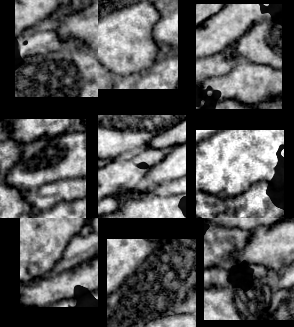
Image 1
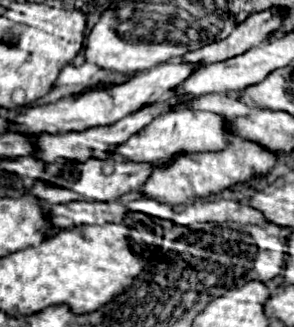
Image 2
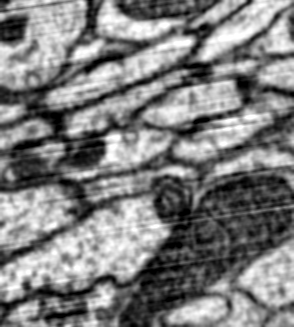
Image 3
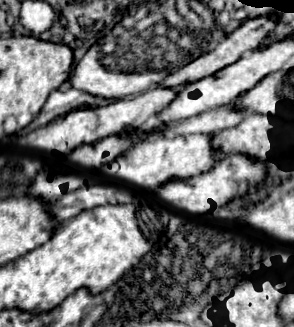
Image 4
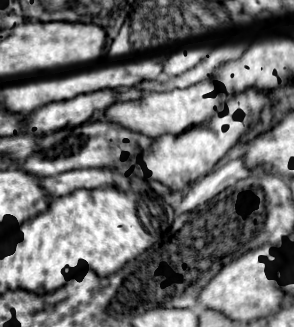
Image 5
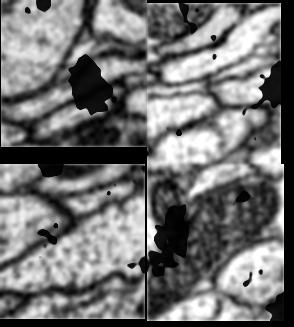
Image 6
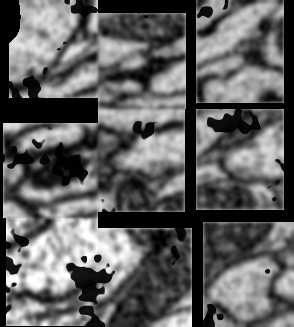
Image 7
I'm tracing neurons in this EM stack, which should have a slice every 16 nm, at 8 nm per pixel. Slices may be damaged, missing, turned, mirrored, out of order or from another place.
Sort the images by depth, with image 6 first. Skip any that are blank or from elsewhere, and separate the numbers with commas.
6, 7, 5, 1, 4, 2, 3

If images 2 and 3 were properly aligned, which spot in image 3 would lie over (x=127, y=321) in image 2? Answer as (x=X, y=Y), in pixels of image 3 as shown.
(x=164, y=286)

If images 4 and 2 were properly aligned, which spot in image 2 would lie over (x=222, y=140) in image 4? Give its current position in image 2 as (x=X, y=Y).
(x=232, y=124)

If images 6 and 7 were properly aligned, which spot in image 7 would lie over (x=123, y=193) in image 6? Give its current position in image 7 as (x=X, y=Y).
(x=89, y=208)

